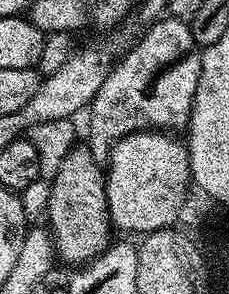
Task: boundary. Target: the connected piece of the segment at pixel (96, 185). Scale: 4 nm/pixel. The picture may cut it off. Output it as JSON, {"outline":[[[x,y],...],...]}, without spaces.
{"outline":[[[77,145],[70,149],[66,161],[62,161],[62,166],[58,168],[58,173],[50,184],[52,192],[46,223],[50,228],[52,246],[55,247],[57,256],[68,262],[65,264],[87,265],[110,246],[108,234],[113,234],[114,231],[108,217],[105,168],[87,145]]]}

